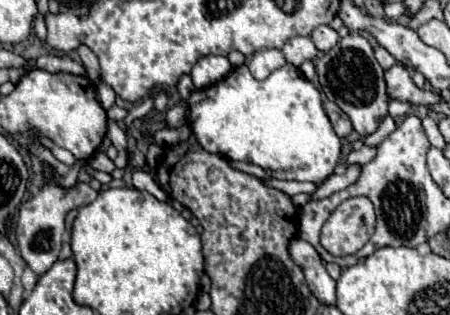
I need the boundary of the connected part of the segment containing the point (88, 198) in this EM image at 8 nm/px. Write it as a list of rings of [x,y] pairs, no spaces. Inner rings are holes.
[[[54,180],[46,182],[36,196],[28,198],[26,202],[22,202],[20,206],[20,218],[18,218],[18,228],[16,228],[16,240],[18,240],[18,248],[22,258],[26,260],[26,264],[36,272],[36,274],[44,274],[56,260],[60,254],[60,246],[62,246],[62,234],[64,234],[64,218],[70,210],[80,208],[90,204],[92,200],[96,200],[98,192],[90,188],[90,184],[78,182],[72,188],[64,188],[60,184],[56,184]]]

